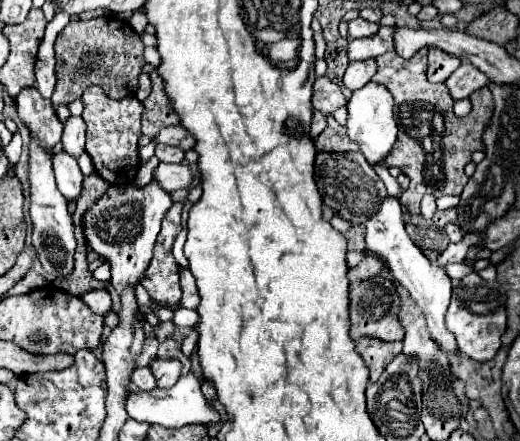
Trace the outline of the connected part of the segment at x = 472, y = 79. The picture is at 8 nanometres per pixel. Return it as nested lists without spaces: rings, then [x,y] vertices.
[[[462,63],[446,81],[446,87],[450,89],[450,95],[454,99],[464,99],[470,97],[474,91],[488,87],[490,81],[486,79],[486,75],[482,75],[482,71],[478,71],[478,67],[470,67],[470,63]]]

